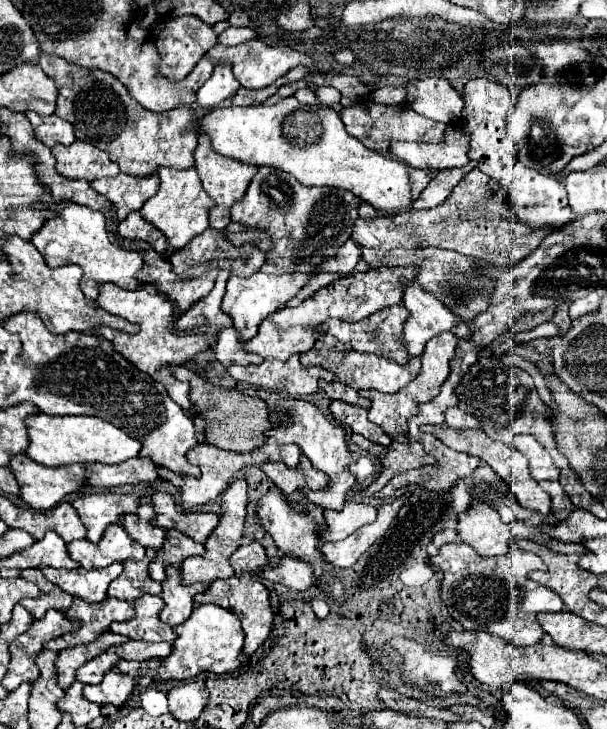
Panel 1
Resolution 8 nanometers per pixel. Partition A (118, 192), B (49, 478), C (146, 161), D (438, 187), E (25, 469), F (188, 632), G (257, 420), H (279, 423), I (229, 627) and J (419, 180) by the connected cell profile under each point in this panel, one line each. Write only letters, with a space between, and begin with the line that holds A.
A
B E
C
D
F I
G
H
J

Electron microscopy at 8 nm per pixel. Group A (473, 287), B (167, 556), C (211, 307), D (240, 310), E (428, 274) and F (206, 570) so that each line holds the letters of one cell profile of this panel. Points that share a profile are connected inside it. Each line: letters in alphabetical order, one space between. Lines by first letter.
A E
B
C
D
F

